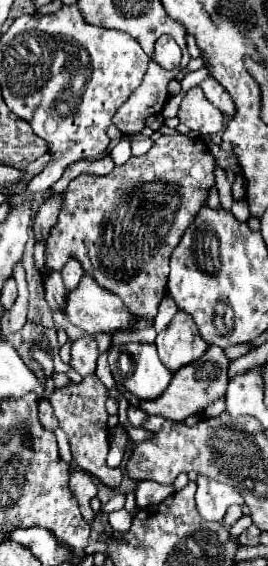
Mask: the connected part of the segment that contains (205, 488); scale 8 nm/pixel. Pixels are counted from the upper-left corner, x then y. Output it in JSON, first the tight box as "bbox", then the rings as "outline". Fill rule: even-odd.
{"bbox":[196,476,242,520],"outline":[[[198,476],[196,480],[196,508],[206,520],[222,520],[230,504],[242,504],[242,496],[228,484],[212,480],[208,476]]]}

